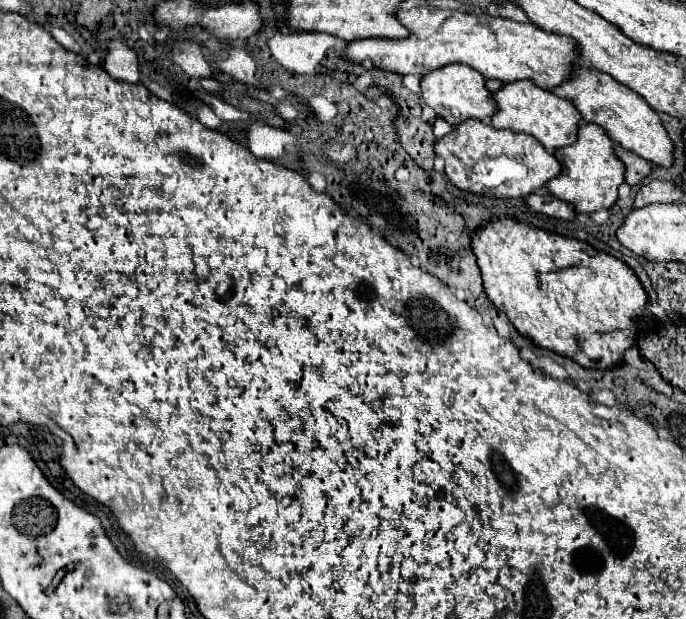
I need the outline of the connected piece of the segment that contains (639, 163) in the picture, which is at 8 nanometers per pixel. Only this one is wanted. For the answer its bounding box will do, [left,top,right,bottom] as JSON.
[616,146,652,186]

